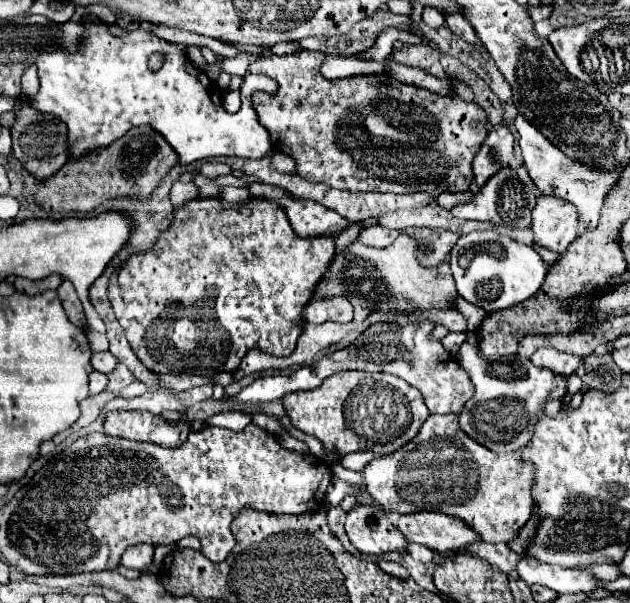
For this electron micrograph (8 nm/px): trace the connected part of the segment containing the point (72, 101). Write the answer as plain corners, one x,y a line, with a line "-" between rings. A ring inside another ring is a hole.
86,19
82,21
86,23
86,33
78,53
72,55
68,51
58,51
38,55
36,67
40,91
30,101
38,111
52,113
66,123
70,157
80,157
100,147
108,147
128,129
142,123
152,125
164,135
178,153
182,165
220,155
260,159
272,149
270,135
260,125
252,107
252,95
256,91
276,91
276,81
266,75
246,75
240,87
242,107
236,113
226,113
222,107
220,87
190,63
182,45
168,43
142,29
114,37
104,25
90,25
-
154,51
172,51
160,71
148,69
148,57

